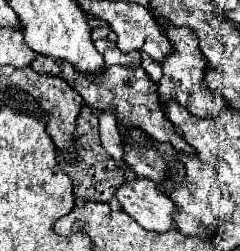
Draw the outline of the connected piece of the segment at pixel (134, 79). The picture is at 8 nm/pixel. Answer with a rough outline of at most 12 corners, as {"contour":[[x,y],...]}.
{"contour":[[57,63],[61,77],[119,123],[191,147],[165,117],[143,67],[113,65],[87,75]]}

